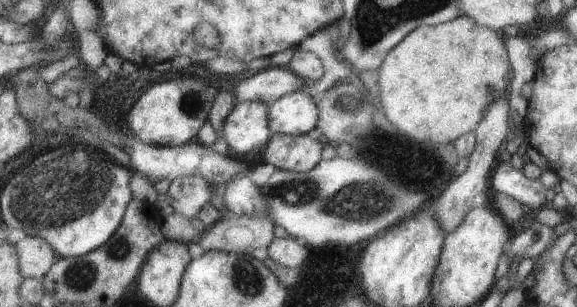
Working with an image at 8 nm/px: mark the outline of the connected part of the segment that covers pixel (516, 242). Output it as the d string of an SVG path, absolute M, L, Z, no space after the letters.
M532 221L529 228L515 236L507 243L505 254L511 263L519 263L523 258L535 259L544 250L545 246L553 240L552 228Z

